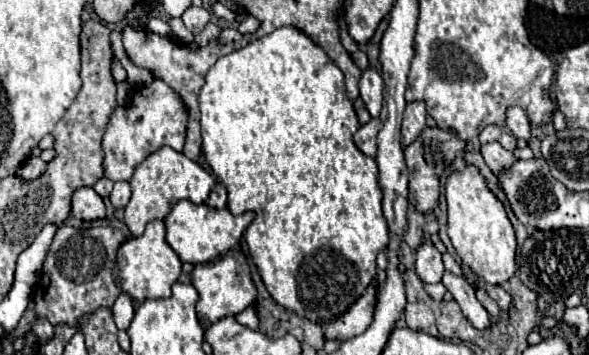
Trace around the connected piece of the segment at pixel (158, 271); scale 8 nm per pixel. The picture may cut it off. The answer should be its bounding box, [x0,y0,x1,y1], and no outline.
[118,220,182,302]

